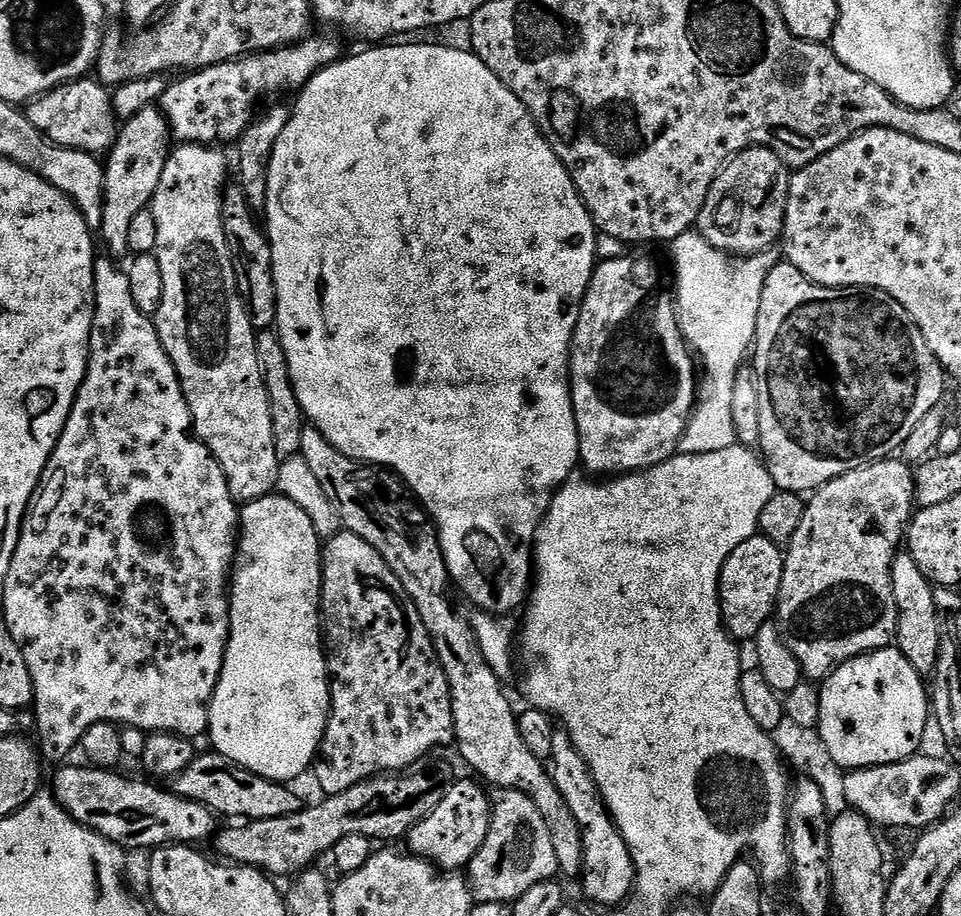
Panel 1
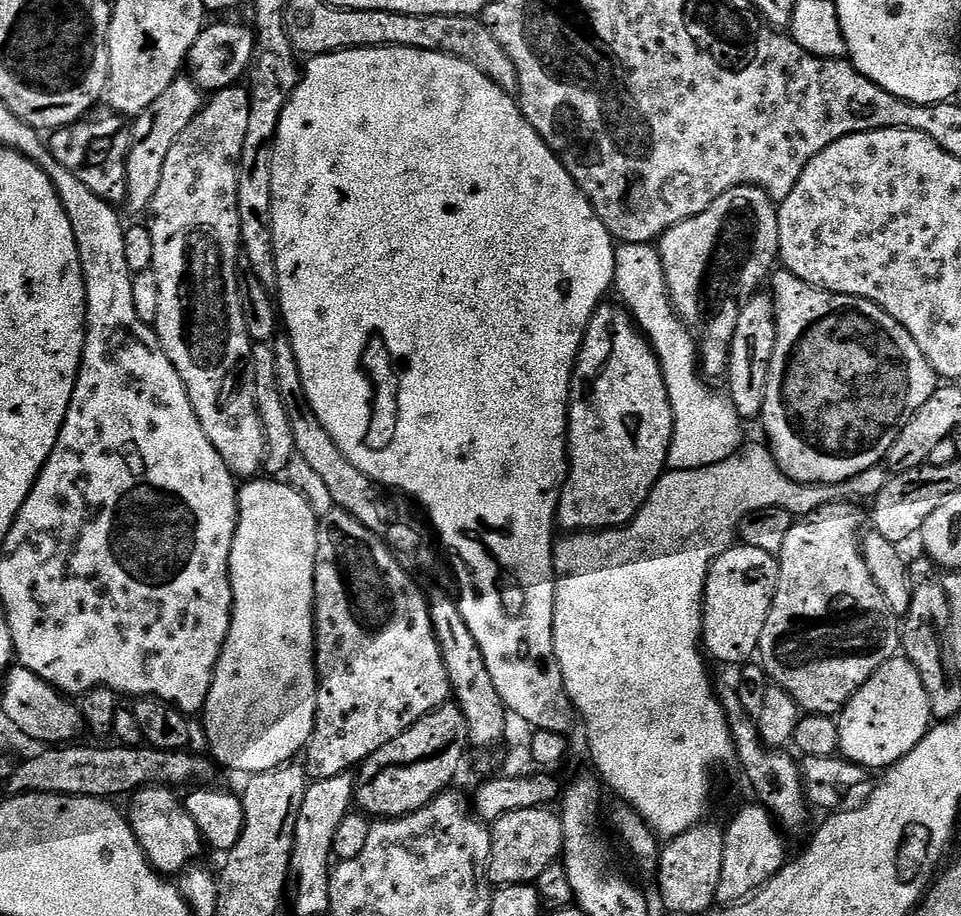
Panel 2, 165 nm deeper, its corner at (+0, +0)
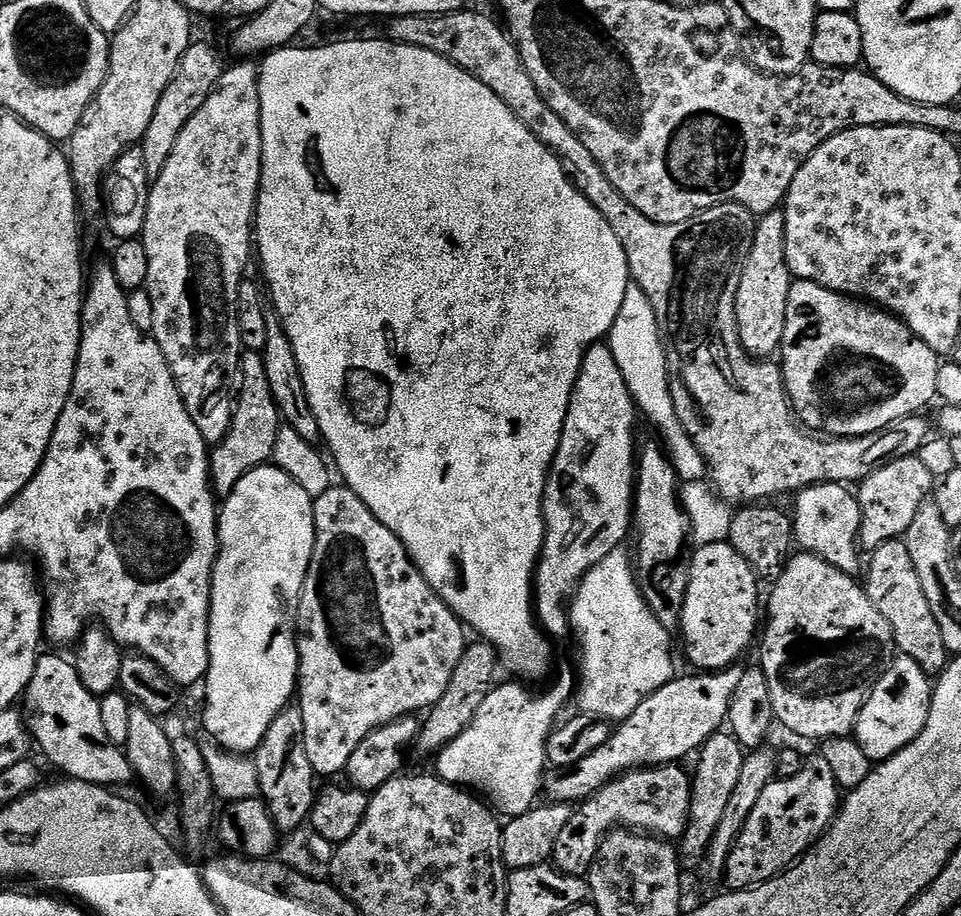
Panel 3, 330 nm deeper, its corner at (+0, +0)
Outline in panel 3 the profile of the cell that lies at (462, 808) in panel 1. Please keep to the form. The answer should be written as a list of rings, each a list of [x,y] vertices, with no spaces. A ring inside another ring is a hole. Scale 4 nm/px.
[[[733,666],[725,668],[723,670],[708,670],[703,674],[692,674],[696,676],[680,676],[677,675],[670,682],[666,682],[666,686],[661,688],[655,688],[649,696],[641,702],[638,706],[638,710],[634,710],[627,718],[619,721],[613,727],[610,738],[606,742],[602,742],[602,746],[598,746],[598,750],[594,750],[594,754],[586,754],[586,758],[582,758],[579,762],[574,762],[574,766],[566,766],[565,768],[552,768],[551,770],[545,771],[544,782],[542,785],[543,795],[547,797],[551,803],[554,804],[570,804],[575,805],[577,802],[583,802],[590,799],[598,790],[602,790],[602,786],[606,786],[612,780],[615,780],[617,776],[624,775],[625,772],[630,772],[638,768],[659,768],[662,764],[675,764],[677,762],[684,762],[684,759],[688,755],[699,753],[700,748],[713,736],[714,733],[721,731],[725,727],[728,719],[728,711],[730,710],[730,698],[734,694],[734,686],[738,686],[738,678],[740,677],[741,669]]]

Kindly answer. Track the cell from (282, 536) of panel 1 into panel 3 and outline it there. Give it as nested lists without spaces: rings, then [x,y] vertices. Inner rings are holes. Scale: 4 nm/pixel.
[[[265,466],[250,470],[238,486],[223,501],[218,512],[218,531],[220,533],[220,550],[216,554],[216,565],[212,571],[212,609],[210,610],[210,666],[208,675],[202,681],[204,688],[204,728],[209,737],[215,740],[227,752],[237,754],[255,753],[257,746],[266,738],[266,730],[270,730],[270,722],[278,716],[282,709],[293,703],[298,692],[300,659],[296,649],[296,611],[300,609],[300,595],[306,578],[306,570],[310,566],[312,551],[316,545],[316,523],[314,522],[314,497],[306,494],[290,474],[281,468]]]

